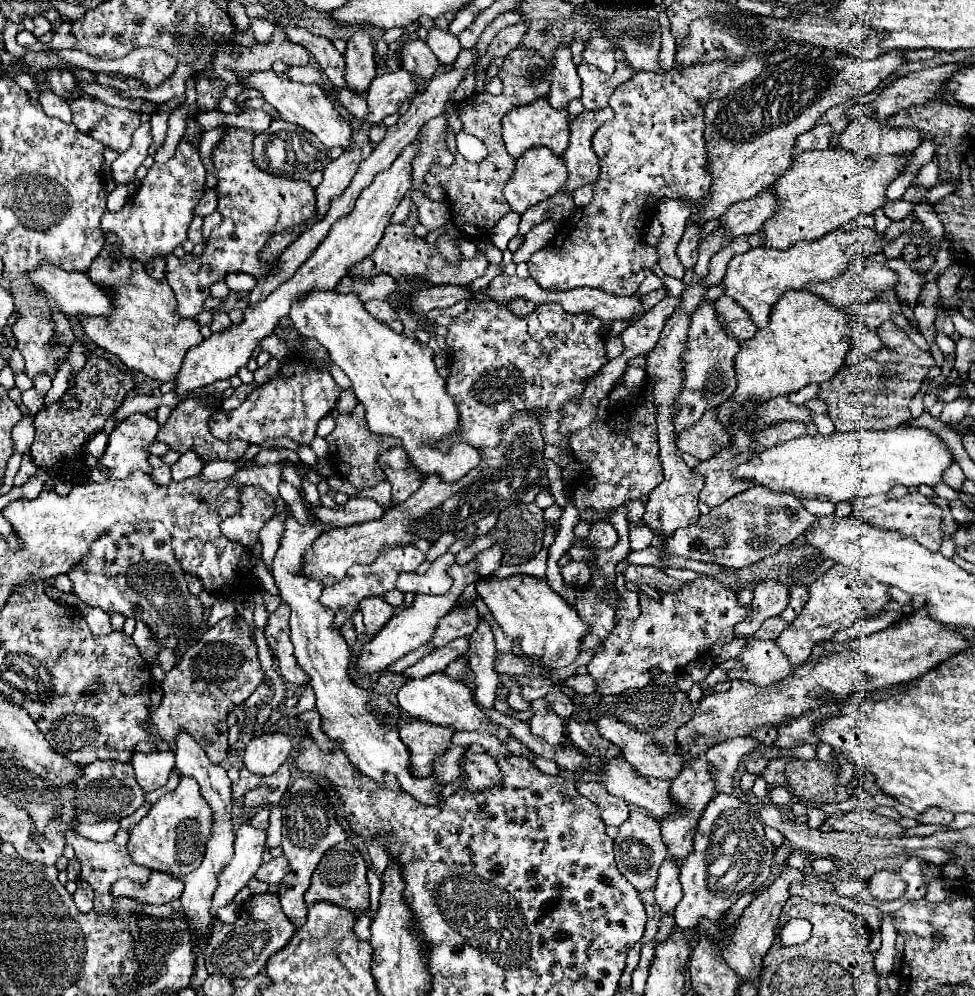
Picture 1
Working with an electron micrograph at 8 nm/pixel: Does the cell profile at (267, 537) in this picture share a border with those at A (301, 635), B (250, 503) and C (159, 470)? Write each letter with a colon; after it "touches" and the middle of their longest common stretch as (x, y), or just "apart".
A: touches (279, 542)
B: touches (261, 528)
C: apart

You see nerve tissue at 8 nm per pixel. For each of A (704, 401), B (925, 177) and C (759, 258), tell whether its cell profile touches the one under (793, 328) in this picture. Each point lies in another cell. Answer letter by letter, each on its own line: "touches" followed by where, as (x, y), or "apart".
A: touches (734, 369)
B: apart
C: touches (775, 303)

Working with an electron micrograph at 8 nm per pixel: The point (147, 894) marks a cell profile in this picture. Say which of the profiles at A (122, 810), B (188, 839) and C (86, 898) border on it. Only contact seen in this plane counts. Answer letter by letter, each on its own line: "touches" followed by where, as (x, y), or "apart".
A: apart
B: touches (168, 875)
C: apart

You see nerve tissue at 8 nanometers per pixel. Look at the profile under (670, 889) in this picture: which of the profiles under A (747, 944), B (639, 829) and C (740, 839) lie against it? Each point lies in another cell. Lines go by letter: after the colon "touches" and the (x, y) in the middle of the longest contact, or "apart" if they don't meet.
A: apart
B: touches (658, 871)
C: touches (680, 888)

